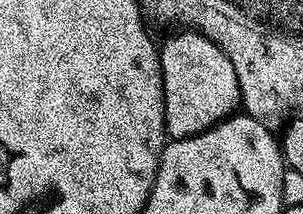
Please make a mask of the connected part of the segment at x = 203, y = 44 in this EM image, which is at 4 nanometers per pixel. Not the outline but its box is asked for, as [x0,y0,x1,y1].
[160,30,242,140]

